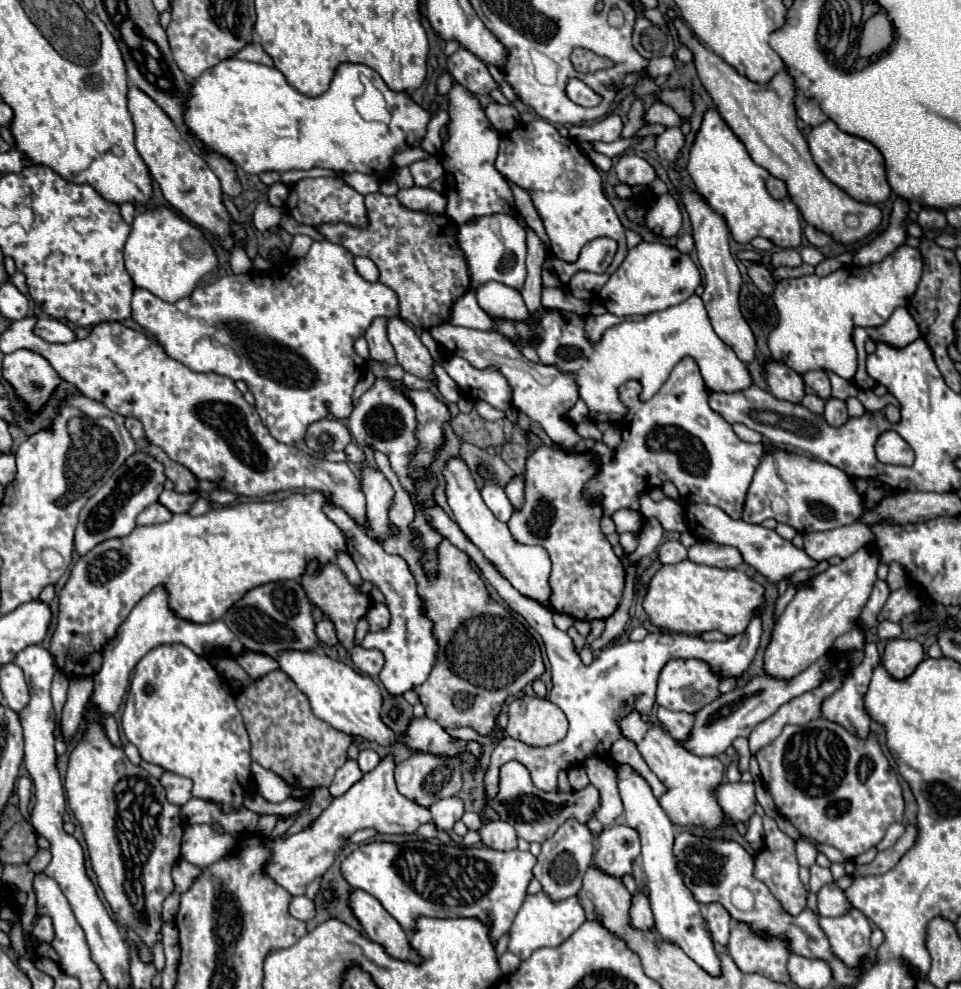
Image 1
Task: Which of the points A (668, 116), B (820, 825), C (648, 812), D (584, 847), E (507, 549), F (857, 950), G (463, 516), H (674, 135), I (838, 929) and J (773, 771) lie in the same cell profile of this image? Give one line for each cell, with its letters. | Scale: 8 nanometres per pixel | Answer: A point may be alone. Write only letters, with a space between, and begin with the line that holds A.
A
B J
C
D
E G
F I
H

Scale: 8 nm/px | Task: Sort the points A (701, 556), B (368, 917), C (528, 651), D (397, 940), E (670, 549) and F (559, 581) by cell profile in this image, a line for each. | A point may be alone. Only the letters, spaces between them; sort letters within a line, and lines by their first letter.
A
B D
C
E
F

